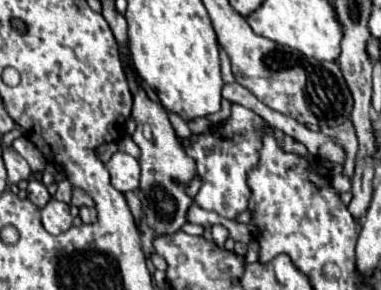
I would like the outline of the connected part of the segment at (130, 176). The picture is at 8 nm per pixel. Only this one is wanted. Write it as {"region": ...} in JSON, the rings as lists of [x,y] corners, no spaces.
{"region":[[[116,152],[108,164],[106,164],[110,178],[112,178],[112,186],[120,192],[128,192],[128,190],[136,190],[138,182],[140,182],[140,164],[136,158],[128,156],[126,152]]]}

